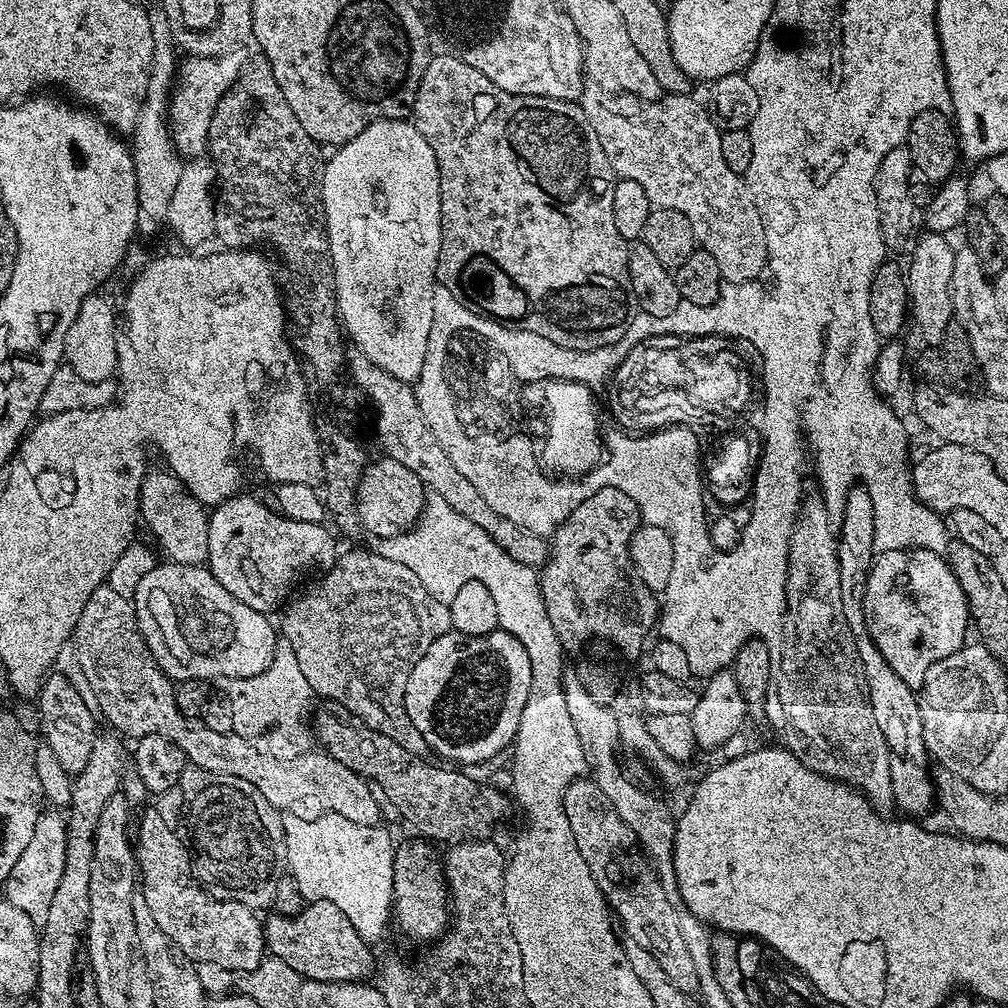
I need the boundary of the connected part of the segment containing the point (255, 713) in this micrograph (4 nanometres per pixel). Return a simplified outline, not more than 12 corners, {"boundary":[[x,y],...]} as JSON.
{"boundary":[[290,644],[227,683],[233,731],[293,735],[314,693]]}

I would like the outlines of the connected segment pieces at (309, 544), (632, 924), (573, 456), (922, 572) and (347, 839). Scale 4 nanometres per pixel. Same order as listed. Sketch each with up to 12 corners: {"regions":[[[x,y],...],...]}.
{"regions":[[[242,492],[209,513],[206,567],[269,615],[340,547]],[[592,778],[564,809],[622,932],[699,993],[694,948],[636,836]],[[565,375],[544,390],[548,464],[590,466],[602,442],[592,381]],[[886,550],[864,587],[874,645],[918,690],[963,648],[947,559]],[[328,812],[284,820],[305,901],[369,944],[390,924],[394,843]]]}

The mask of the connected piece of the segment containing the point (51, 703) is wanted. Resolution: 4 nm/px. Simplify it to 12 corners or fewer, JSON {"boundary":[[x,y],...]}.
{"boundary":[[61,672],[38,693],[43,743],[79,774],[97,735],[93,709]]}

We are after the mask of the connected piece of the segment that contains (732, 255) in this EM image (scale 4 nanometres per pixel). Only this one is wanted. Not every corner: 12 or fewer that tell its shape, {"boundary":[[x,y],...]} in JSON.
{"boundary":[[589,83],[612,171],[690,218],[721,281],[768,263],[752,190],[692,94]]}

